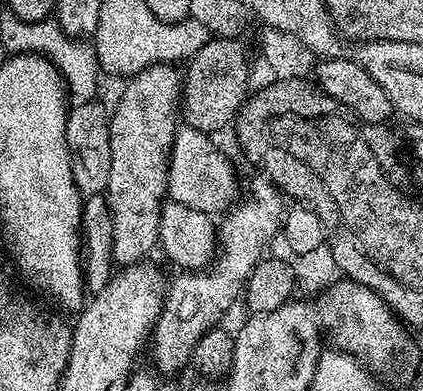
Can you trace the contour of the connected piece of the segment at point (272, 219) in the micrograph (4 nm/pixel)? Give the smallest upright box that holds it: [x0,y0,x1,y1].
[151,175,287,374]

